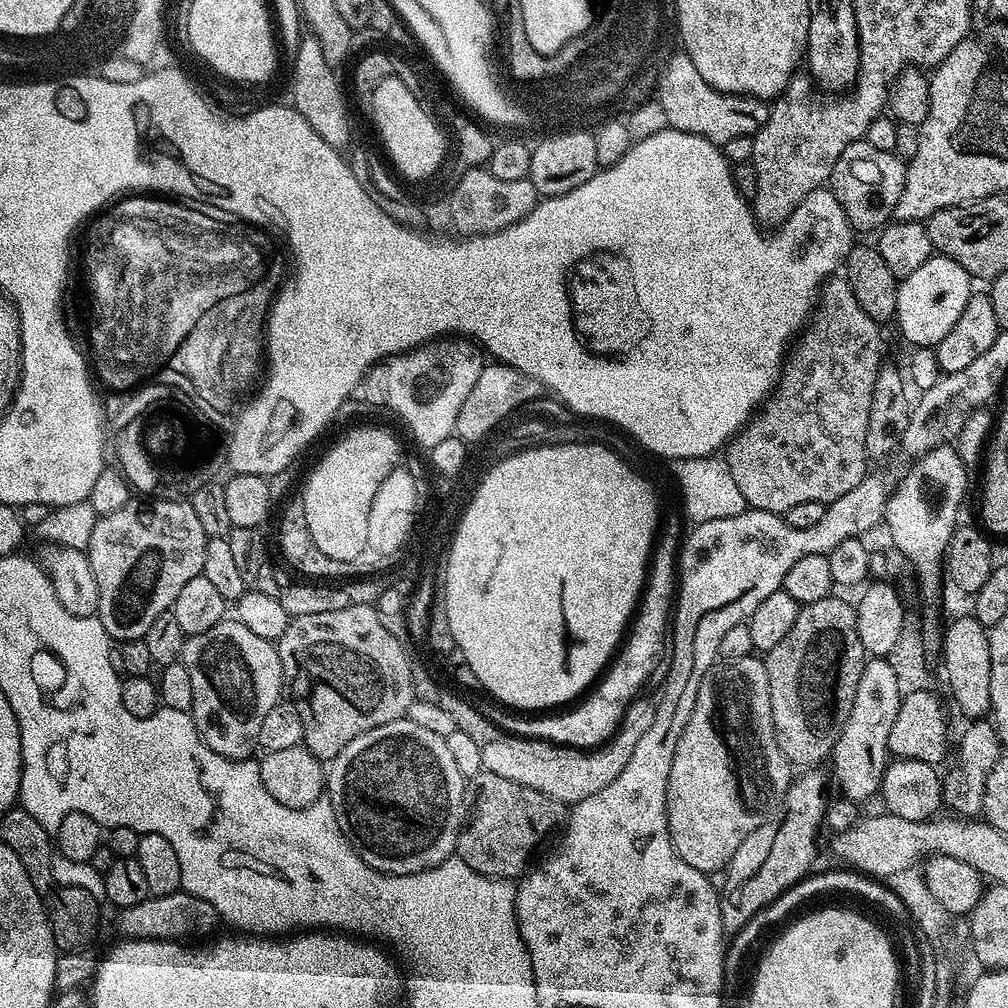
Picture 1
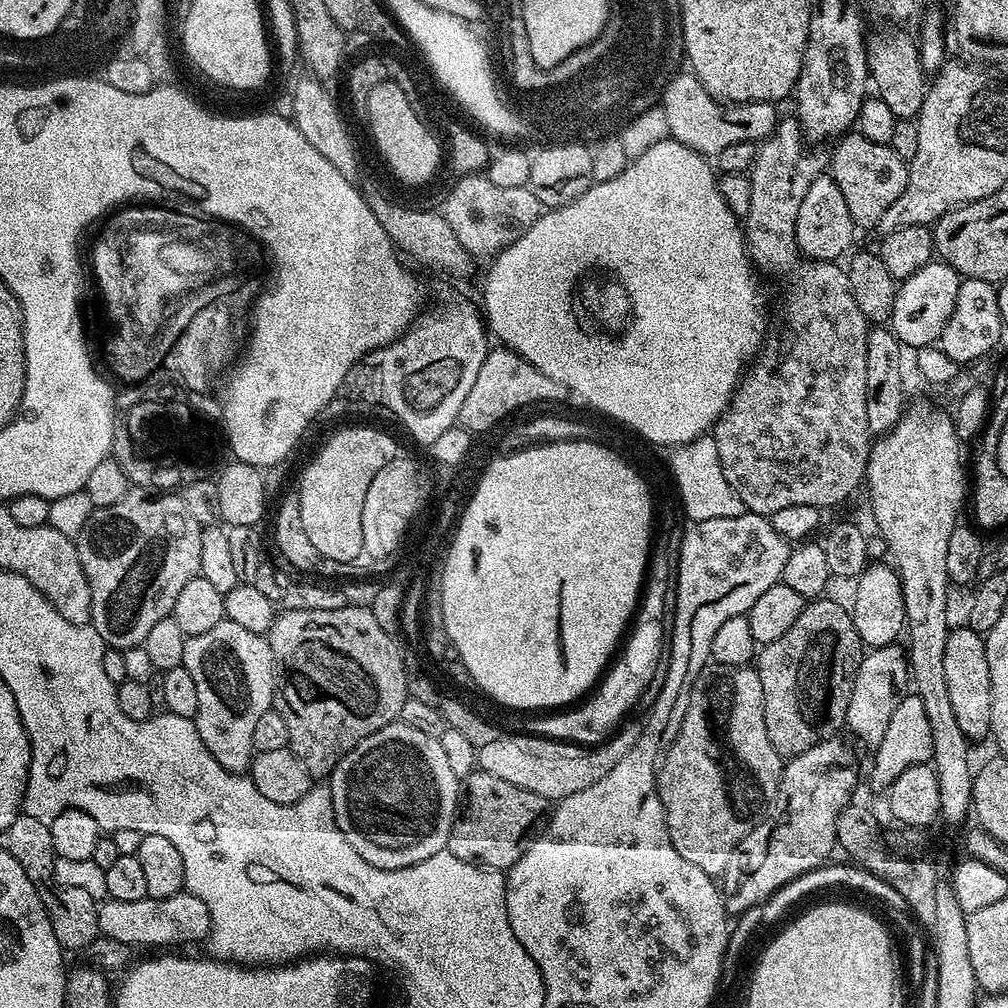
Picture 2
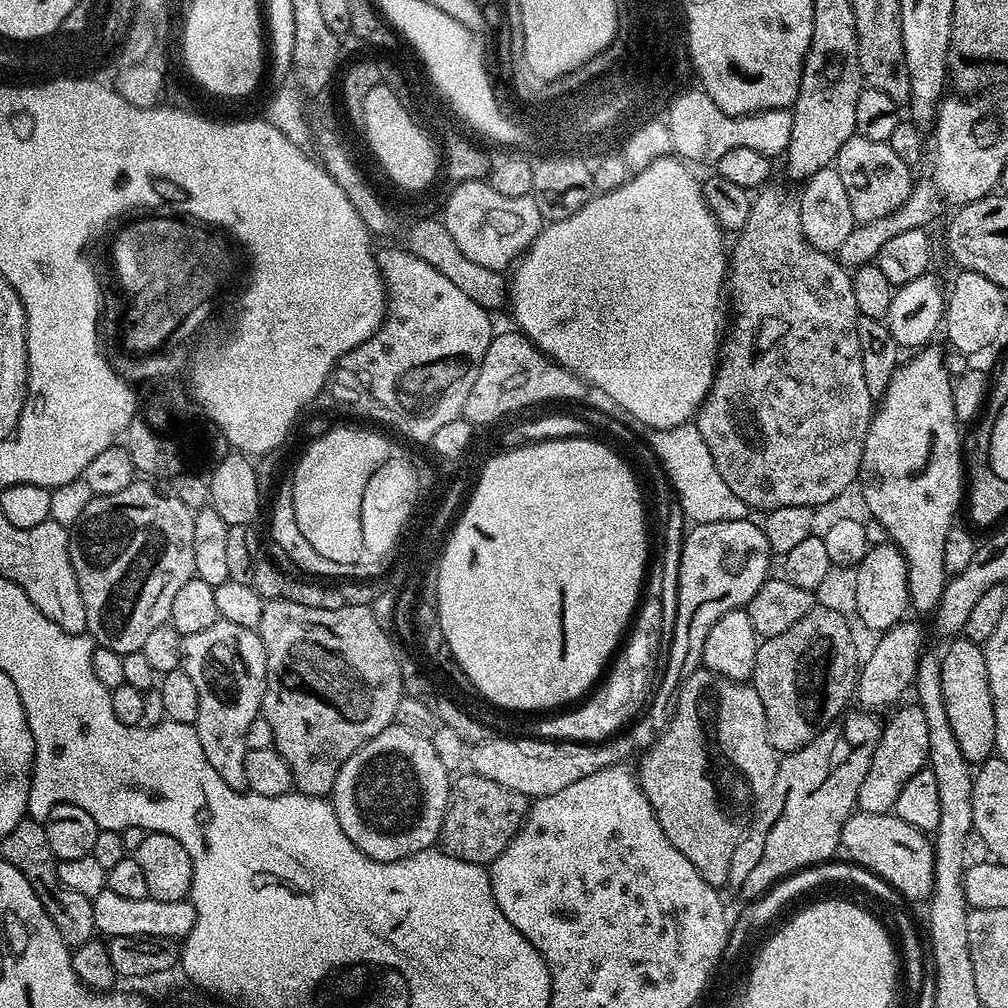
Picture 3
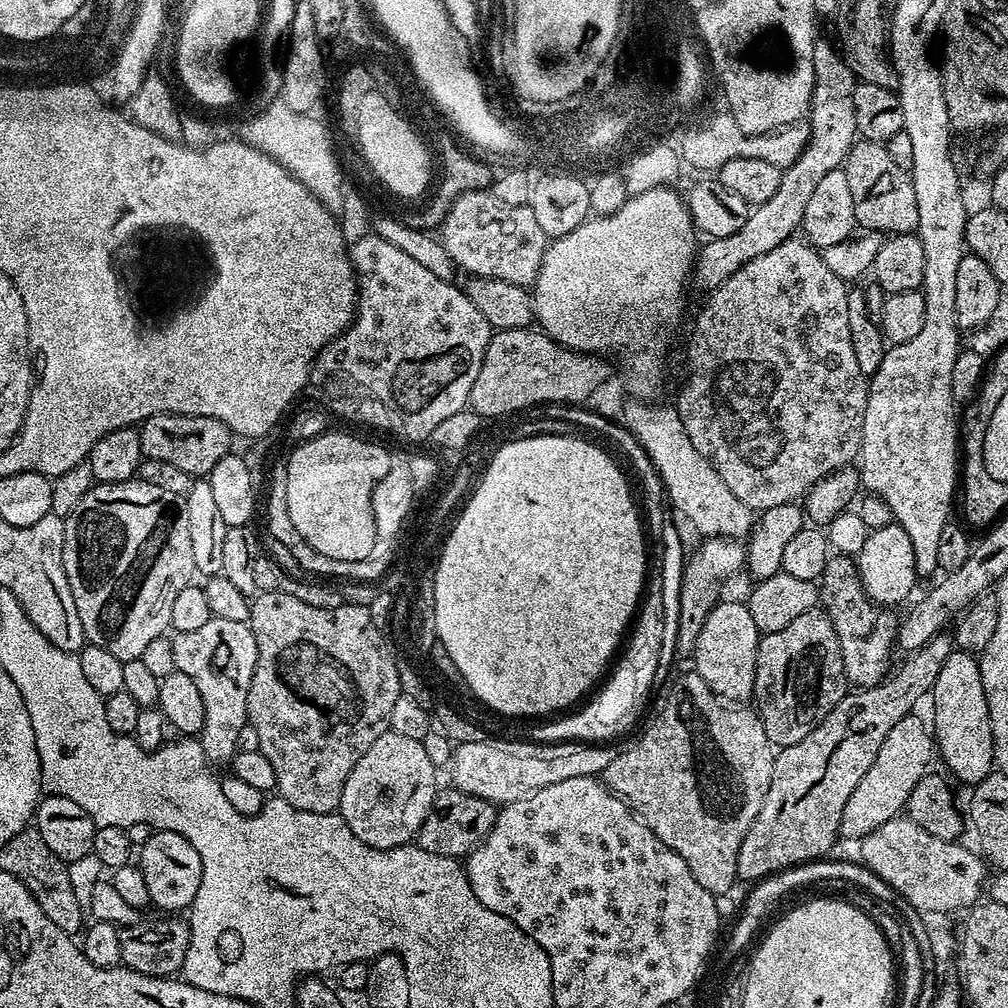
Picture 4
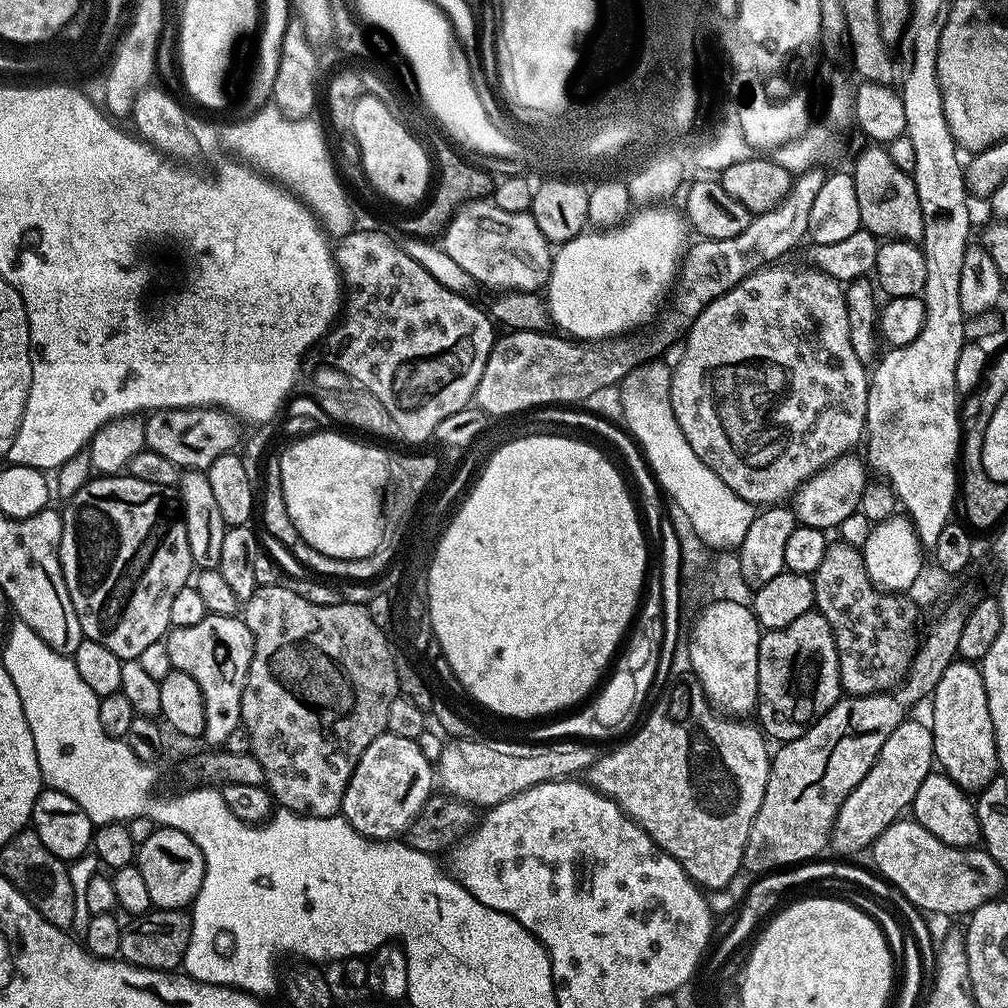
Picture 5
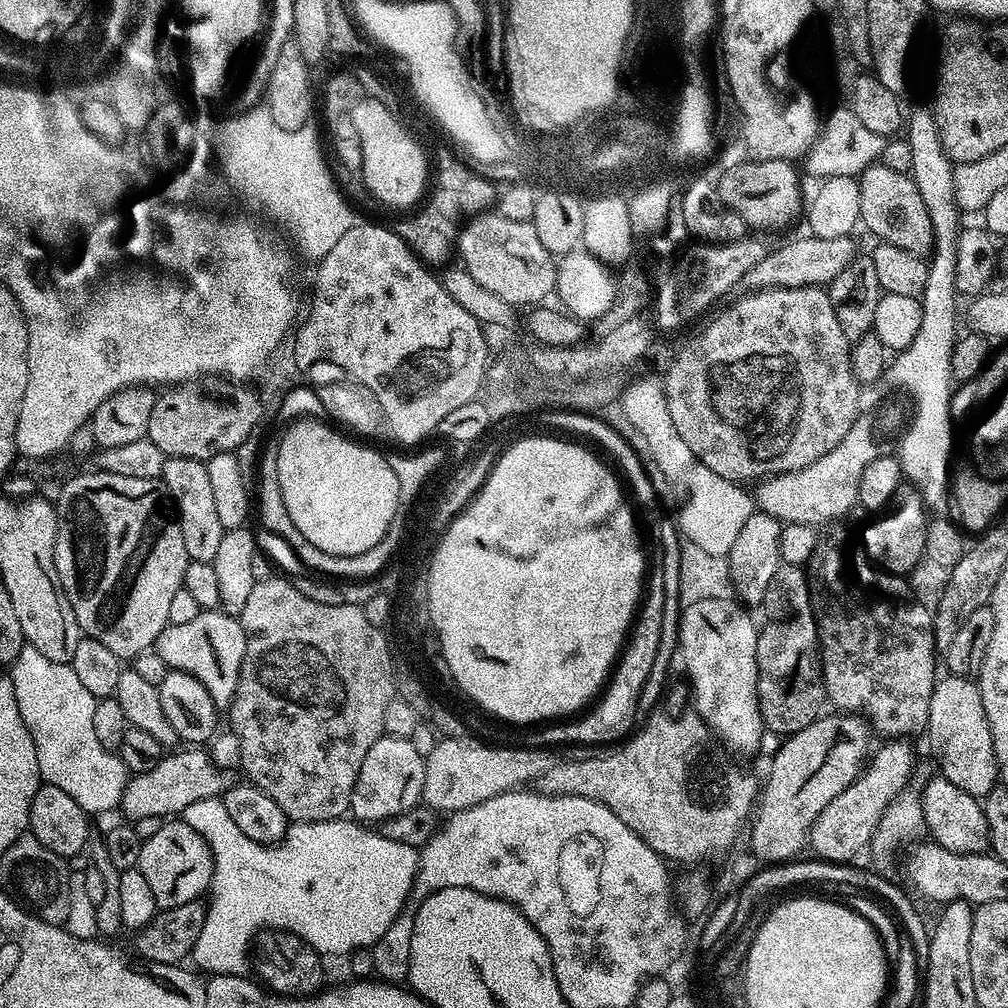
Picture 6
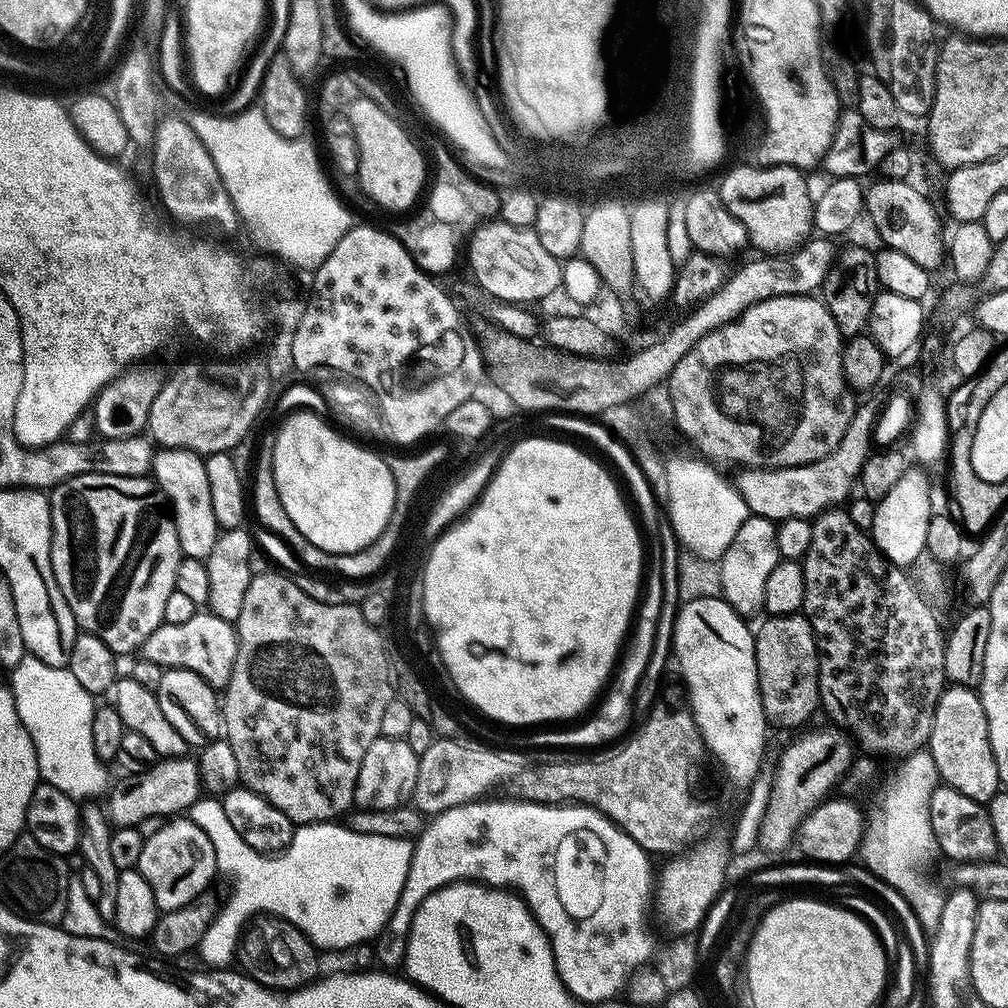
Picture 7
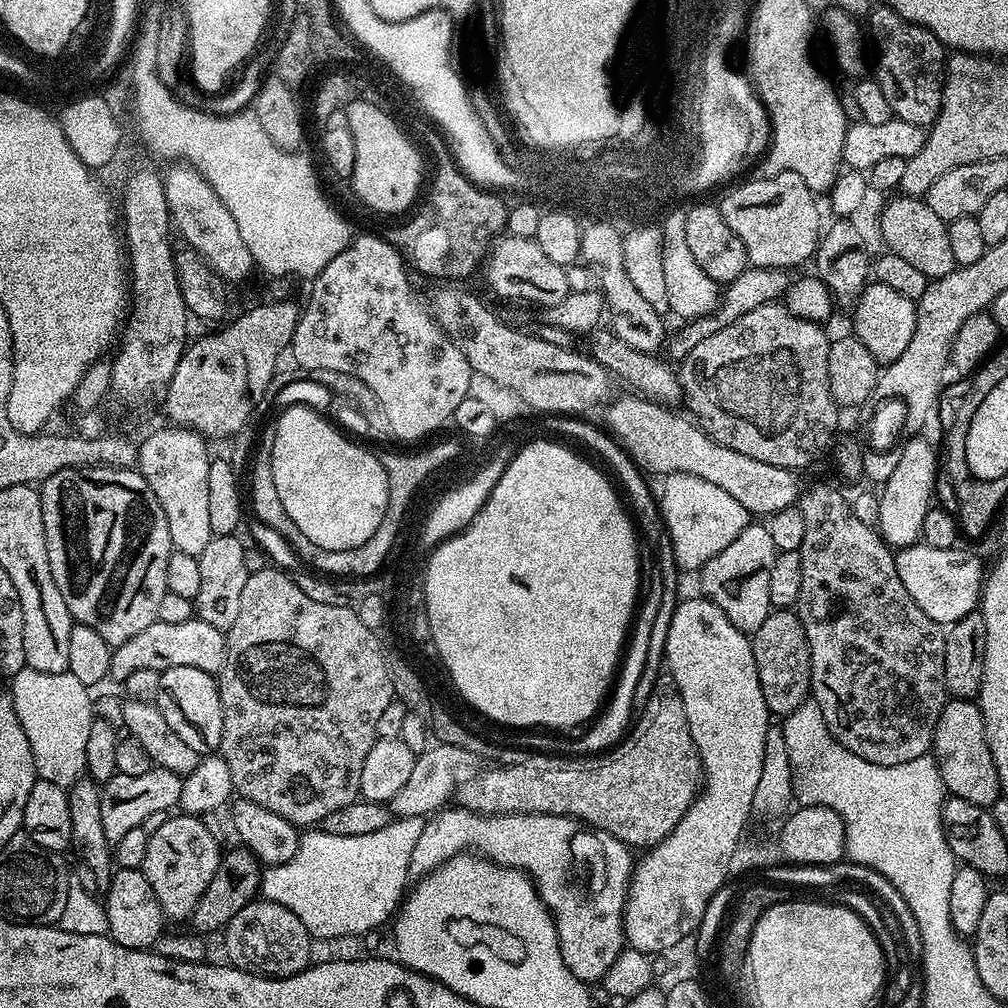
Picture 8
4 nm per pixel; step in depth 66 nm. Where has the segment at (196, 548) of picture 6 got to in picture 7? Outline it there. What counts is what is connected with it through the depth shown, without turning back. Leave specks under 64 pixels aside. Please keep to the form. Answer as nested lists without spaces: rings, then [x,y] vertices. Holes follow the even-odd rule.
[[[163,448],[152,457],[151,475],[157,488],[170,505],[170,515],[176,522],[180,551],[195,560],[207,560],[218,535],[214,506],[210,506],[210,482],[206,482],[205,457],[190,449]]]

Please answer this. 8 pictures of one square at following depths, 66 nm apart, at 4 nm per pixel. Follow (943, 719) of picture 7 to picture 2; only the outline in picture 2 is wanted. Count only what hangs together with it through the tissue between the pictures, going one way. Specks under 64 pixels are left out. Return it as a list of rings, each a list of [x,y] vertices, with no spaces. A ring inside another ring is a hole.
[[[967,626],[953,627],[946,638],[946,654],[942,658],[942,663],[946,669],[946,690],[950,693],[954,719],[962,729],[962,734],[966,734],[972,742],[982,739],[983,736],[987,737],[992,730],[992,687],[990,686],[990,666],[986,662],[984,636]]]

